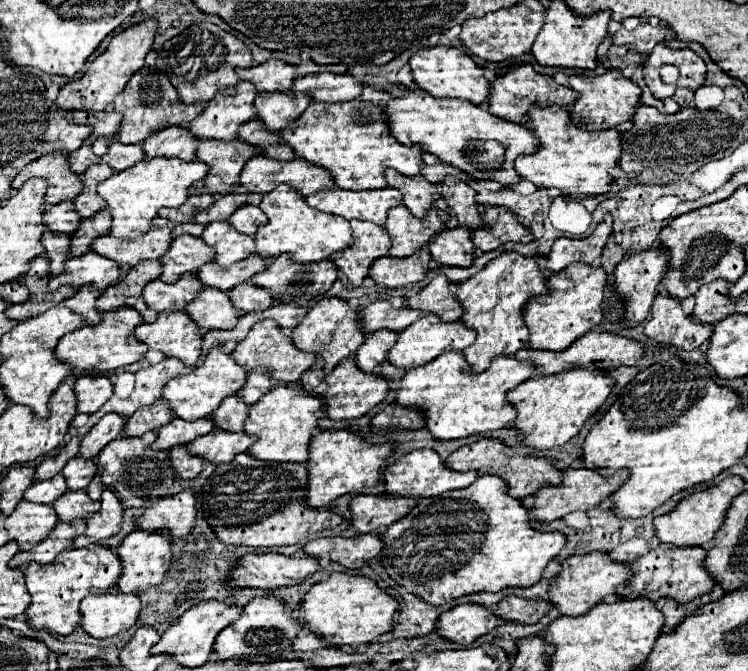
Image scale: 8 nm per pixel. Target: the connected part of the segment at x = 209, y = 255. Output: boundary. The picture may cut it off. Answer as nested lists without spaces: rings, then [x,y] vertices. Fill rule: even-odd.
[[[181,235],[173,239],[171,249],[161,257],[163,275],[161,281],[175,283],[183,273],[195,273],[205,263],[215,261],[215,251],[199,237]]]

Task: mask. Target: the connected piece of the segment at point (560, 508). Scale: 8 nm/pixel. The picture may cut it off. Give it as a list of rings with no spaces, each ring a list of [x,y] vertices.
[[[565,469],[563,471],[563,481],[559,485],[545,485],[541,487],[533,497],[535,497],[535,507],[533,507],[533,517],[535,521],[555,521],[563,519],[567,513],[573,511],[589,511],[591,507],[599,505],[603,499],[607,499],[613,491],[617,491],[625,481],[627,481],[629,471],[617,471],[611,477],[601,475],[599,471],[589,471],[589,469]]]

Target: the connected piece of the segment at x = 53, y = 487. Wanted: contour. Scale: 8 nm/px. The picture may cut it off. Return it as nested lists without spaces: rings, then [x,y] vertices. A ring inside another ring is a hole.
[[[55,475],[53,479],[47,479],[47,481],[37,481],[33,483],[23,499],[25,501],[31,501],[31,503],[43,503],[43,505],[53,505],[53,501],[57,497],[61,497],[63,493],[67,491],[67,485],[65,485],[65,477],[61,475]]]

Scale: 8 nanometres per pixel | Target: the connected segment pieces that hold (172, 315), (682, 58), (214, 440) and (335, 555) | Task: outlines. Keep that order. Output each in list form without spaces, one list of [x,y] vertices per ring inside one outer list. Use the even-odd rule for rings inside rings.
[[[163,311],[155,323],[143,323],[135,329],[135,337],[149,349],[157,349],[167,357],[177,357],[185,365],[195,365],[201,357],[203,333],[185,311]]]
[[[661,43],[655,45],[653,53],[643,63],[643,77],[657,99],[667,99],[673,97],[679,87],[697,91],[705,83],[705,63],[697,53],[689,49],[669,49]],[[663,63],[671,63],[679,69],[679,79],[671,85],[665,85],[659,77],[659,67]]]
[[[213,429],[205,437],[191,441],[187,445],[187,451],[193,457],[203,457],[205,461],[219,465],[233,461],[233,457],[239,453],[245,453],[251,443],[253,437],[247,433],[221,433],[221,429]]]
[[[355,535],[355,537],[325,537],[313,539],[303,547],[305,555],[311,557],[329,557],[331,561],[347,567],[359,569],[369,559],[377,557],[381,551],[381,537],[379,535]]]

